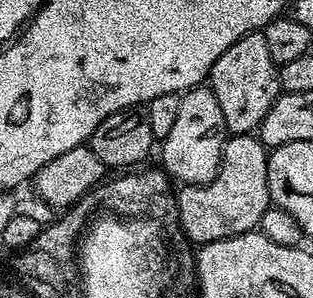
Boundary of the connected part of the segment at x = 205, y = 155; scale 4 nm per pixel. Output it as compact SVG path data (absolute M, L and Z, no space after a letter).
M209 85L194 86L181 95L176 125L171 128L166 138L161 139L161 169L165 170L175 183L203 186L218 175L222 163L222 149L227 137L224 112L220 112L220 104L210 91Z

